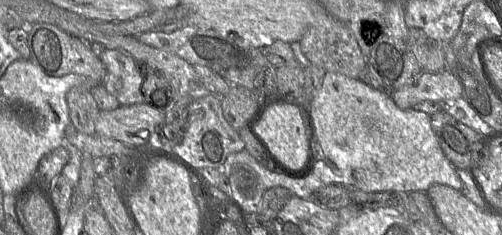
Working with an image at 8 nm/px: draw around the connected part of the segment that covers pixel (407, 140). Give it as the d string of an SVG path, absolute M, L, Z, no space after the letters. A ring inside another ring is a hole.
M326 72L321 87L310 104L316 142L311 173L323 184L341 184L364 192L426 192L433 184L461 190L461 180L456 168L446 158L432 130L430 115L414 109L400 109L390 96L367 86L358 78L336 72Z

